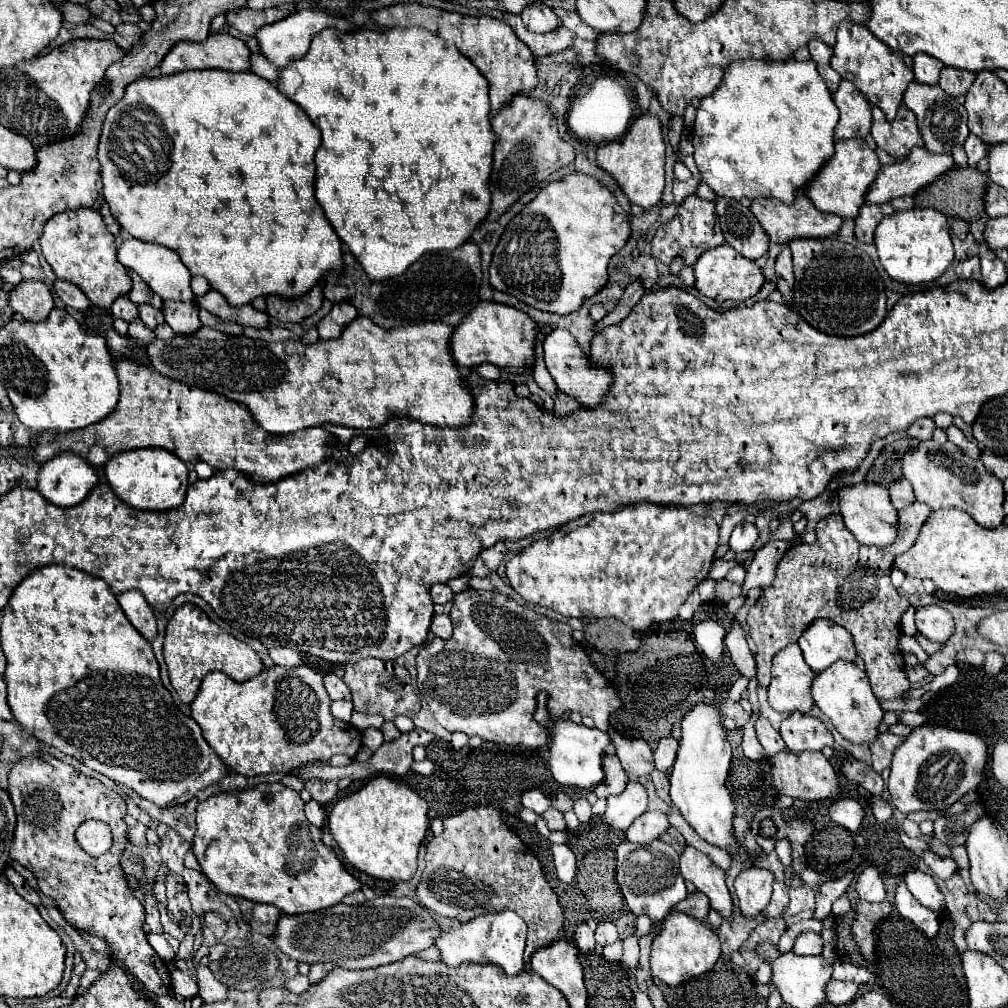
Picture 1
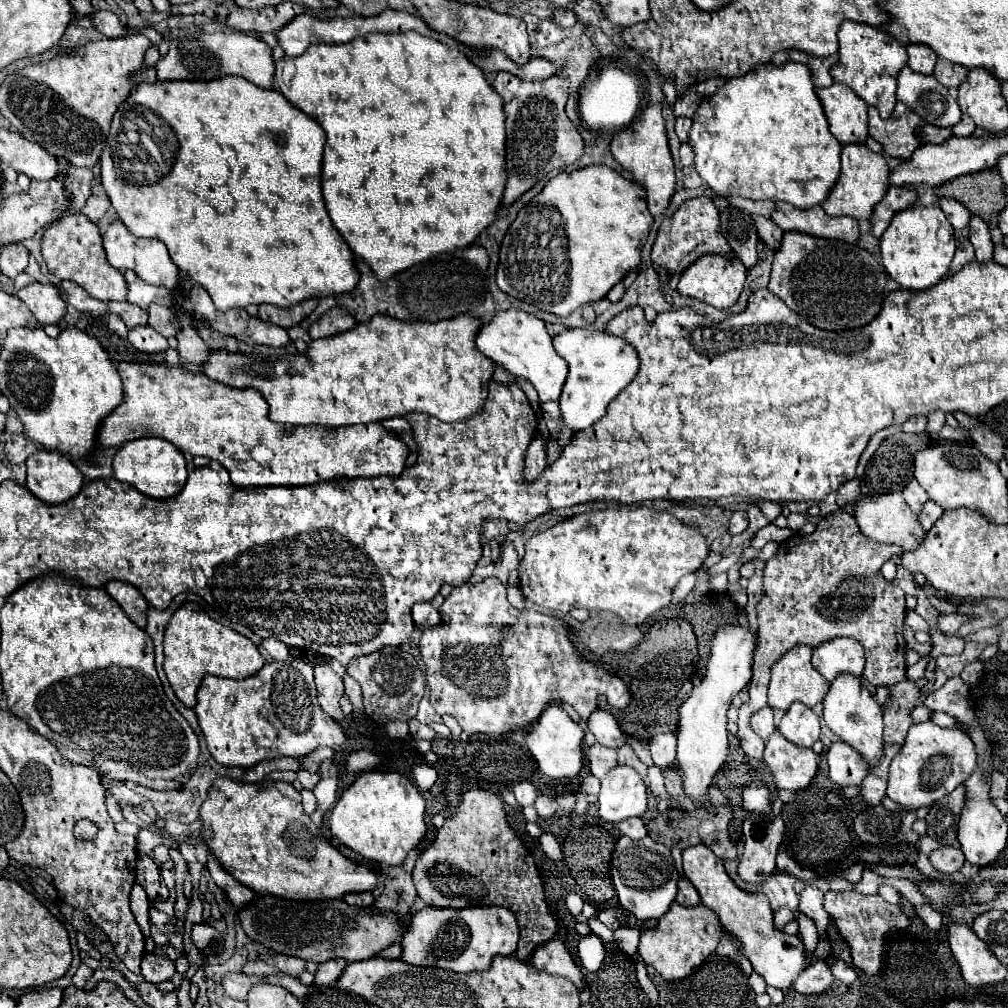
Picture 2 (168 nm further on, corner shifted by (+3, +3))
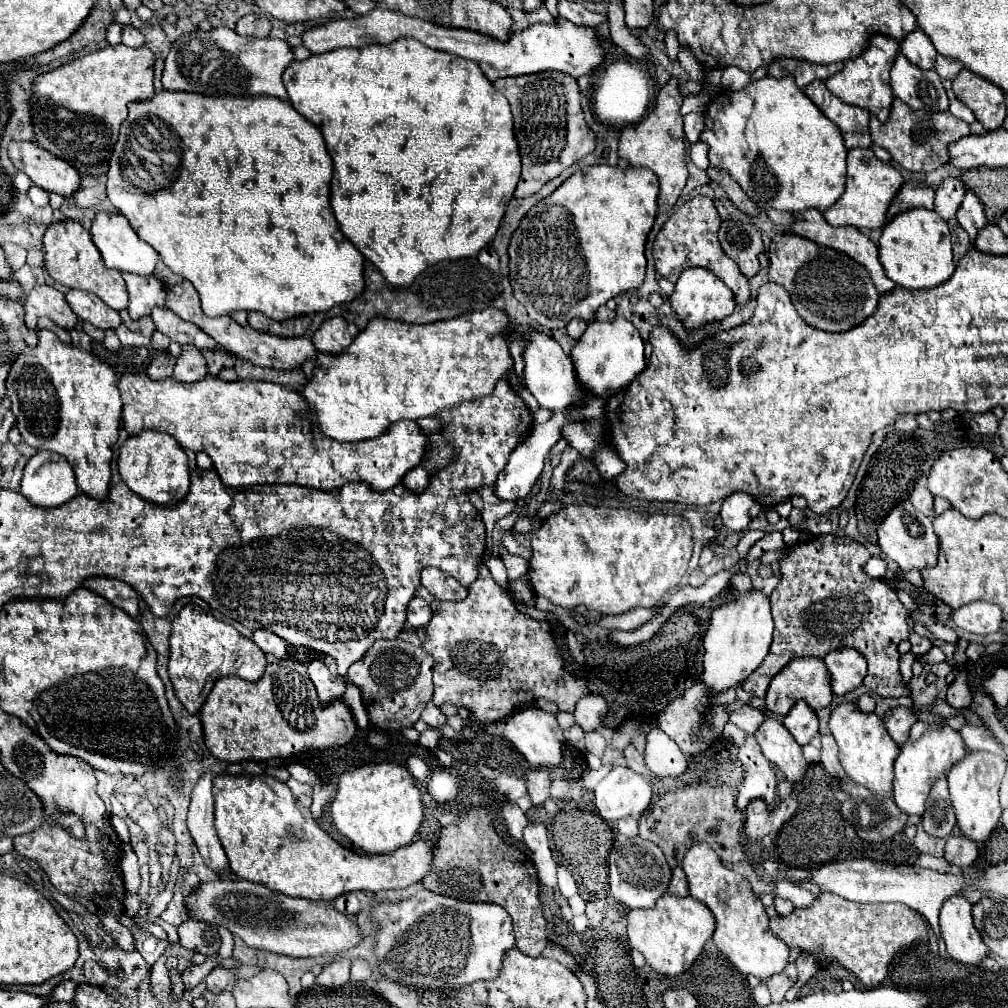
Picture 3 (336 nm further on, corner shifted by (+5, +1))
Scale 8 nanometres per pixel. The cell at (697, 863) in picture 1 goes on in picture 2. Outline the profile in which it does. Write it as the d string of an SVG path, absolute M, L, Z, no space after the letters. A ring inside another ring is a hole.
M706 845L688 847L682 853L684 859L684 875L696 887L702 905L714 909L720 915L722 929L734 937L740 947L738 951L752 963L754 971L764 977L764 981L776 989L788 989L790 983L796 979L798 971L806 967L802 941L796 935L788 935L774 925L774 913L766 895L762 893L746 893L728 877L722 859L716 857Z

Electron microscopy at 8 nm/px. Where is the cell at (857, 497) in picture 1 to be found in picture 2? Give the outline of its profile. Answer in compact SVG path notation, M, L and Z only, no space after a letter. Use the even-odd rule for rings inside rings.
M896 491L888 495L878 495L878 497L860 497L856 501L854 517L866 537L880 541L880 543L900 545L906 553L914 551L926 537L926 531L922 529L918 515L906 505L906 501L902 499L902 493L896 493Z

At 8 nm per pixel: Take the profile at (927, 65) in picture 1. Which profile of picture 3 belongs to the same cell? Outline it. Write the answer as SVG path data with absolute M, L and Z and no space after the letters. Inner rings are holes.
M920 29L908 33L902 43L900 43L900 53L906 55L906 59L920 67L920 69L934 69L934 61L936 61L936 49L932 45L932 41L928 39L928 35Z

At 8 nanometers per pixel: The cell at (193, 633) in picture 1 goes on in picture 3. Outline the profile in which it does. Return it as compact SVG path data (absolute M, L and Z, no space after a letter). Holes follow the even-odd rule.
M192 603L182 607L178 617L172 621L168 675L174 685L176 697L188 713L198 713L218 677L236 675L246 681L258 681L264 675L266 665L268 663L264 653L256 649L256 643L252 639L240 635L232 625L218 621Z

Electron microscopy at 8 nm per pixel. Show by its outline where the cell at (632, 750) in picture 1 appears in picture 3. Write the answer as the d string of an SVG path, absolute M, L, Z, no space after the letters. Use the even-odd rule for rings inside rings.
M586 695L576 703L574 717L584 731L594 731L598 729L598 725L602 725L606 713L608 713L606 701L600 695Z

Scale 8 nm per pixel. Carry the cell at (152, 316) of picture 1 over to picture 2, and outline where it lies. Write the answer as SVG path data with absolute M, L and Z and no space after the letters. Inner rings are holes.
M150 305L148 307L148 325L158 331L160 335L164 337L172 337L180 331L180 321L178 321L178 315L174 309L168 309L168 307L162 307L162 305Z

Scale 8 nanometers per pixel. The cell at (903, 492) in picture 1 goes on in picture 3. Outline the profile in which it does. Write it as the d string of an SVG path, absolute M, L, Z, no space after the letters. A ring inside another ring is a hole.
M918 485L918 487L912 491L910 503L916 507L916 511L920 511L920 513L924 513L924 515L928 515L928 517L934 517L934 513L932 513L934 497L932 497L932 493L930 493L924 485Z

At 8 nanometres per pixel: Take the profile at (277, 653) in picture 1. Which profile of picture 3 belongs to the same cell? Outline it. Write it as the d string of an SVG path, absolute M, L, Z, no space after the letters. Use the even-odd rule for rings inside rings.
M254 631L254 633L252 633L252 641L254 641L264 653L274 655L276 659L284 659L284 657L286 657L286 643L284 643L278 635L274 635L274 633L270 633L270 631Z

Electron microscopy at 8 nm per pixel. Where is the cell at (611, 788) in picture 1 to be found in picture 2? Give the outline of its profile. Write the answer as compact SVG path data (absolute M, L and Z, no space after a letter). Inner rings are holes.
M594 743L588 749L588 759L590 759L590 771L592 771L592 775L596 775L598 779L602 779L606 775L606 771L616 765L616 751L610 749L610 747L604 747L600 743Z

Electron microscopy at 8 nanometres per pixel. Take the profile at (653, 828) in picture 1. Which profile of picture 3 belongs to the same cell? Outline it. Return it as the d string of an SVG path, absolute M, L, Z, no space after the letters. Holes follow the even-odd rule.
M634 817L620 819L616 829L618 829L618 833L622 833L626 837L636 837L638 835L638 819L634 819Z

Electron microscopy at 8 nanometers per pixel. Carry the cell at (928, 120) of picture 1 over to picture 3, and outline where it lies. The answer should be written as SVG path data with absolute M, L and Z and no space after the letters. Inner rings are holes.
M902 53L890 71L890 87L898 99L916 111L942 113L950 107L940 77L934 71L918 69Z

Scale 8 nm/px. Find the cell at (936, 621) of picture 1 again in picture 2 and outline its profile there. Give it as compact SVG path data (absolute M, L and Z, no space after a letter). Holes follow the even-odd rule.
M956 613L956 615L940 615L938 617L938 627L944 631L944 633L950 633L950 635L954 635L954 633L958 633L958 629L966 623L966 615L960 615L960 613Z

